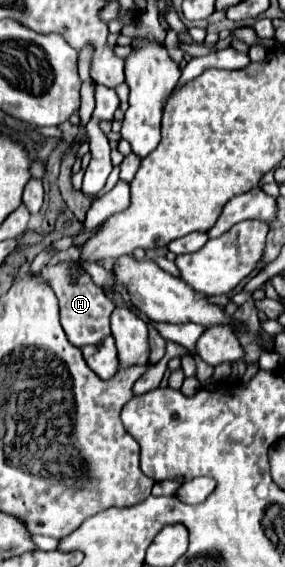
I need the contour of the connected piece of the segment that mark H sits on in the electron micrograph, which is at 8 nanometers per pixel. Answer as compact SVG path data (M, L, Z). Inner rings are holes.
M60 262L56 266L46 266L42 270L42 276L44 280L50 282L52 290L56 292L60 300L60 322L62 322L62 328L68 340L78 348L86 344L98 344L102 342L104 336L110 334L110 314L114 310L114 304L112 300L106 298L104 290L94 284L90 274L82 274L76 282L70 282L70 274L68 274L70 266L72 262Z

